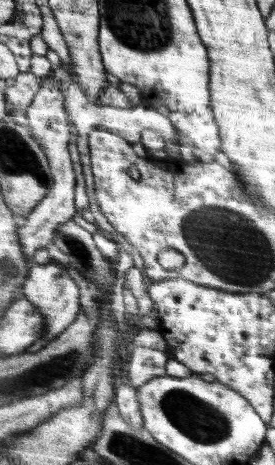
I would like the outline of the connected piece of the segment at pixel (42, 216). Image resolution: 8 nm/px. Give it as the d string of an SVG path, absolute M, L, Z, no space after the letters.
M43 78L36 98L25 110L25 116L27 122L29 122L28 129L33 131L33 135L45 147L43 152L45 152L48 160L53 180L45 198L31 210L27 219L25 219L25 223L20 225L21 252L25 254L27 261L31 262L33 252L51 244L57 228L60 228L61 224L65 224L67 220L72 220L73 214L75 214L75 206L73 206L75 172L73 172L73 162L69 158L69 148L67 148L73 134L71 134L71 128L69 128L69 122L67 122L67 116L65 116L63 96L61 96L59 88L53 86L51 78Z

